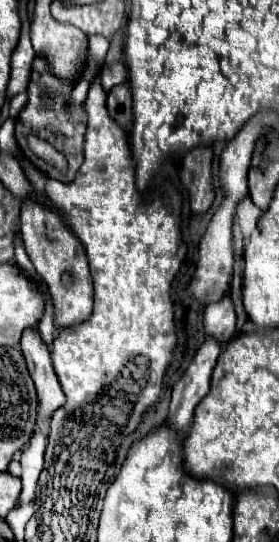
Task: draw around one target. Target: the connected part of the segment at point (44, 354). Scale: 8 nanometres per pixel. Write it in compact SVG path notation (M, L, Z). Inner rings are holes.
M27 329L21 339L21 351L25 355L29 375L37 387L39 397L39 419L49 419L61 405L65 405L65 395L57 381L49 347L41 341L37 329Z

